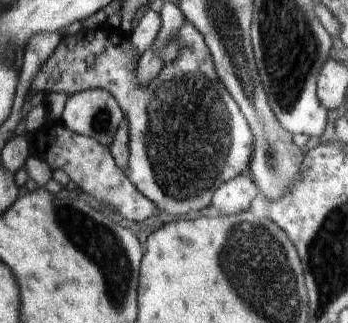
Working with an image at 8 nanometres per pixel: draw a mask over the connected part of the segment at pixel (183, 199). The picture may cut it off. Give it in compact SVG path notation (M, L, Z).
M185 22L185 25L180 29L180 35L176 37L176 41L181 41L181 51L177 59L174 59L171 63L163 66L163 69L159 72L159 75L155 79L151 79L149 83L137 83L137 61L139 60L139 54L133 47L129 37L127 37L120 29L111 29L105 24L95 29L89 29L82 27L77 33L71 35L63 35L61 43L57 46L57 49L53 51L53 55L43 63L43 67L37 71L29 92L35 90L36 93L43 92L45 94L50 93L62 93L65 92L69 96L75 95L79 92L89 91L93 89L103 89L108 91L119 104L121 111L123 111L124 117L127 117L127 123L129 123L128 131L128 148L129 148L129 162L125 167L126 176L129 181L133 183L135 189L150 201L159 209L167 214L172 215L190 215L207 207L212 201L213 194L219 187L221 187L226 181L237 177L239 174L249 174L249 163L251 163L251 155L253 155L253 137L251 137L251 129L249 129L249 123L245 119L245 115L241 113L239 104L233 101L231 94L227 91L227 88L221 83L219 77L217 77L214 61L205 43L203 35L199 33L198 29L193 27L191 22Z

